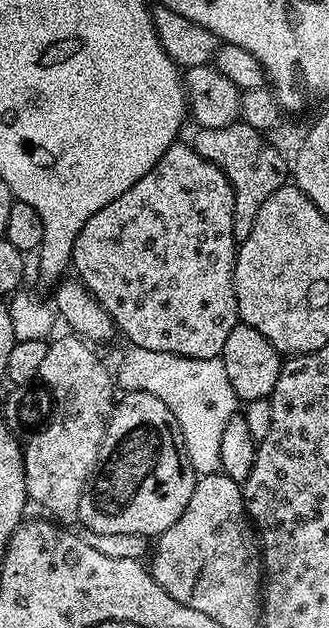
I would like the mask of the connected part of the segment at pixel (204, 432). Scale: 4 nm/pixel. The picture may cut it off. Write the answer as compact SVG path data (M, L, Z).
M131 345L128 350L119 361L119 370L115 369L113 373L118 388L157 395L157 399L161 399L161 403L173 411L189 463L195 467L196 474L204 477L220 472L221 434L225 432L225 423L229 423L229 419L237 413L237 398L229 384L225 363L219 357L189 359L165 351L149 351L136 345Z

